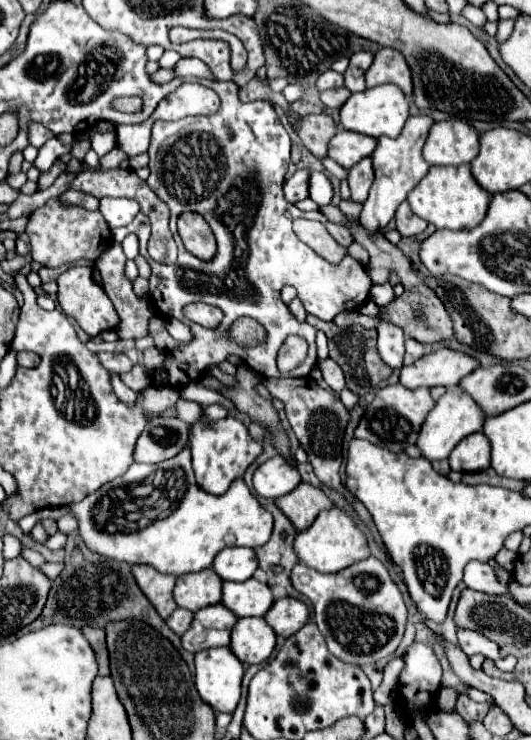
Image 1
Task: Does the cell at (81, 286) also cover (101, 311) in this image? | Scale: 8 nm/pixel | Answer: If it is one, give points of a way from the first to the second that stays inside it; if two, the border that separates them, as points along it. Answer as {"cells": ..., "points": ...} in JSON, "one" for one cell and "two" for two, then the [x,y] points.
{"cells":"one","points":[[103,310]]}

